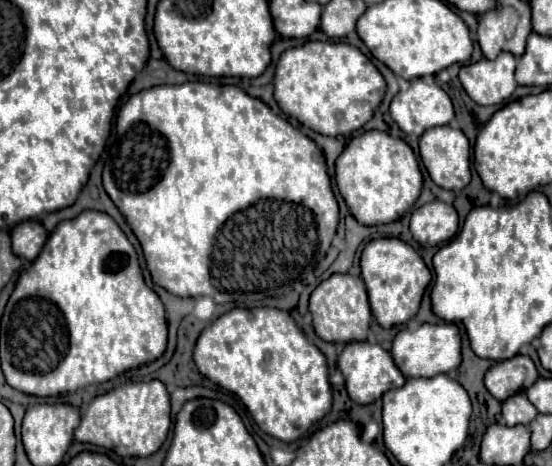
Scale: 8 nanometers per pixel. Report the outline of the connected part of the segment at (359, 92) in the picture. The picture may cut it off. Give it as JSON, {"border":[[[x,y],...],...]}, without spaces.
{"border":[[[307,41],[301,47],[287,49],[281,55],[281,61],[275,69],[275,101],[281,111],[299,123],[311,127],[321,135],[347,135],[359,127],[363,127],[379,107],[385,97],[385,79],[379,69],[371,63],[367,55],[363,55],[357,47],[347,43],[329,43],[329,41]]]}

